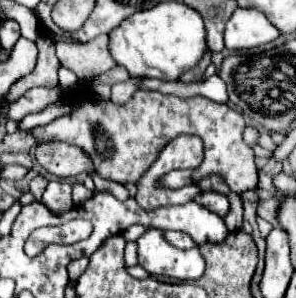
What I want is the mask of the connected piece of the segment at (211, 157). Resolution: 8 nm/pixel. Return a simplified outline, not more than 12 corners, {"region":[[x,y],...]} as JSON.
{"region":[[137,91],[37,127],[38,144],[83,147],[101,177],[137,183],[177,135],[217,173],[257,187],[243,115],[203,97]]}

